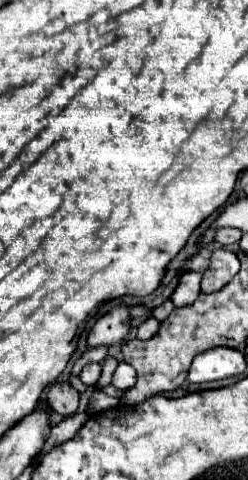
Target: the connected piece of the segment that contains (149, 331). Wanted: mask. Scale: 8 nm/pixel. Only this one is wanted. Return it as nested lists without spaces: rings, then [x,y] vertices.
[[[148,318],[144,324],[138,326],[136,338],[138,338],[138,340],[150,340],[150,338],[158,332],[158,326],[160,326],[160,322],[158,322],[156,318]]]

